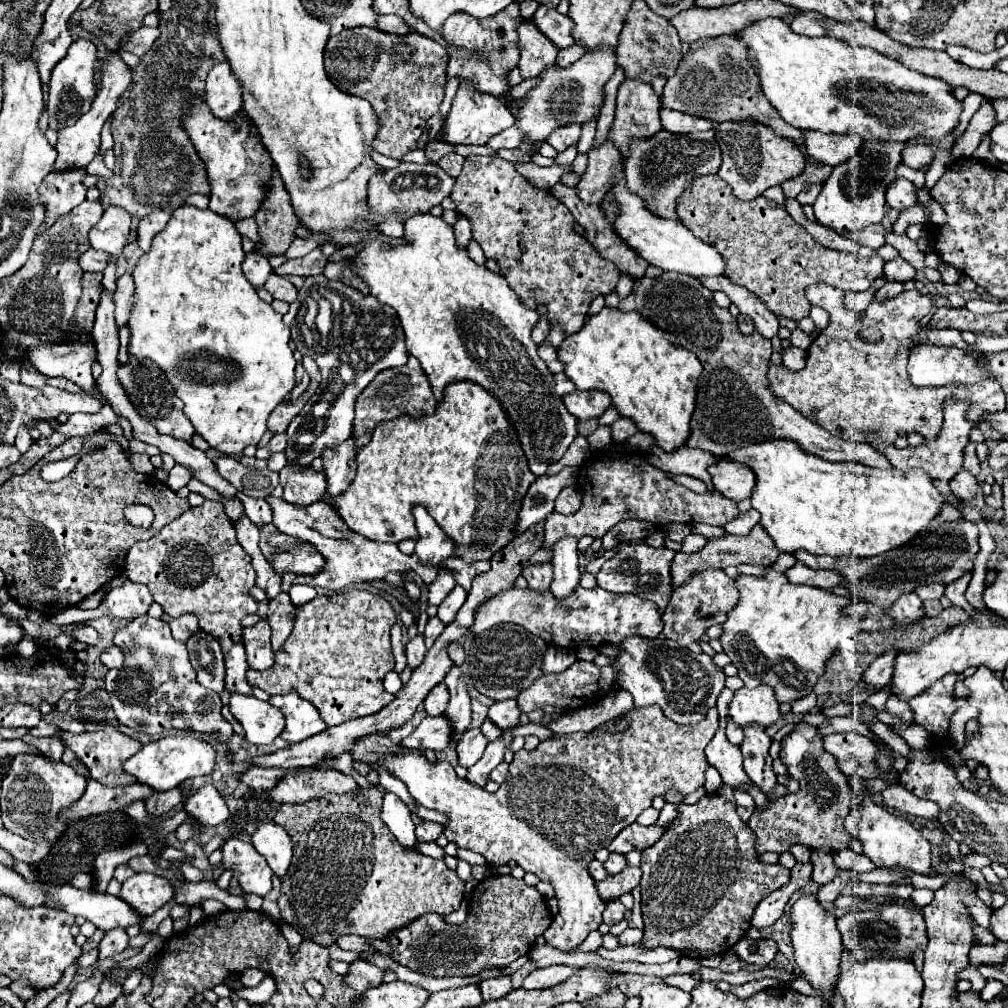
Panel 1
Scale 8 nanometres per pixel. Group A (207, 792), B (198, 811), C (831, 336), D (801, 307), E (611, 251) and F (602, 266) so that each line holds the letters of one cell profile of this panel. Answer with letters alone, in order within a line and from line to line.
A B
C
D
E
F

